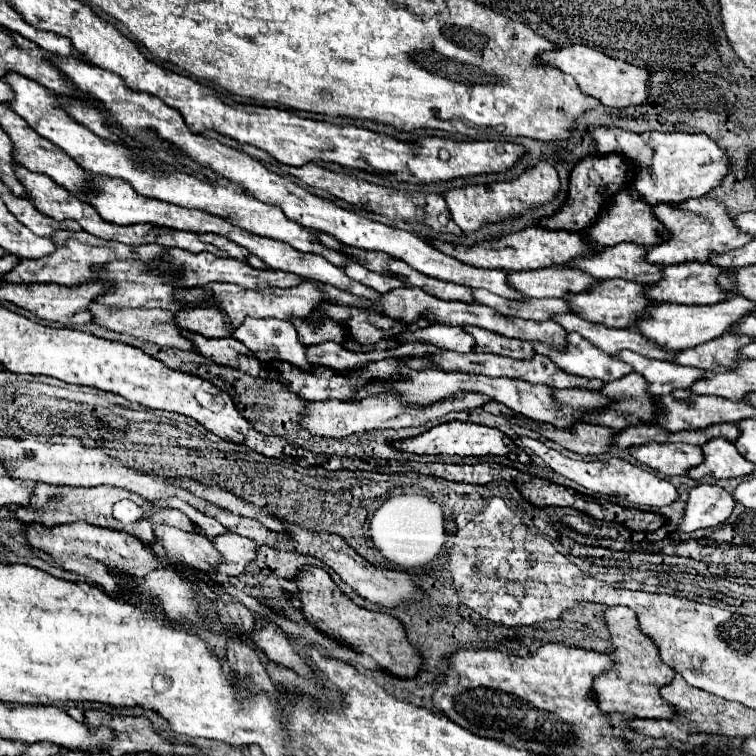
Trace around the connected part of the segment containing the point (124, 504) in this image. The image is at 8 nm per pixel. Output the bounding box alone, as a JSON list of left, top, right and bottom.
[113,500,149,524]

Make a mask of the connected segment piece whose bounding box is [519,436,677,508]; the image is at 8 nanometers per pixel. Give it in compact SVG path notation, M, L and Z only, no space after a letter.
M519 436L519 440L533 454L537 454L539 458L543 458L545 464L551 470L555 470L557 474L561 474L561 476L565 476L565 478L569 478L569 480L585 486L587 490L591 490L595 494L619 496L619 498L629 500L631 504L651 506L651 508L667 506L673 500L677 500L677 490L675 490L675 486L671 482L667 482L665 478L661 478L661 476L657 476L653 472L647 472L647 470L643 470L639 466L633 466L627 460L621 460L621 458L609 458L609 460L573 460L573 458L567 458L561 452L545 446L541 440L533 440L533 438L527 438L527 436Z

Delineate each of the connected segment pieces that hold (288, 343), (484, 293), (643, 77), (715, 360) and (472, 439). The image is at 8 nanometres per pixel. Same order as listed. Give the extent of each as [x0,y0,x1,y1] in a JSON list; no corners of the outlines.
[[221,312,315,370],[471,288,571,320],[537,44,647,108],[671,332,751,372],[391,422,517,460]]

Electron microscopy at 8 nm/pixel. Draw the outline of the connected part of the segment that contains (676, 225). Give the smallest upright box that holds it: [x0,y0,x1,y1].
[645,198,749,266]

